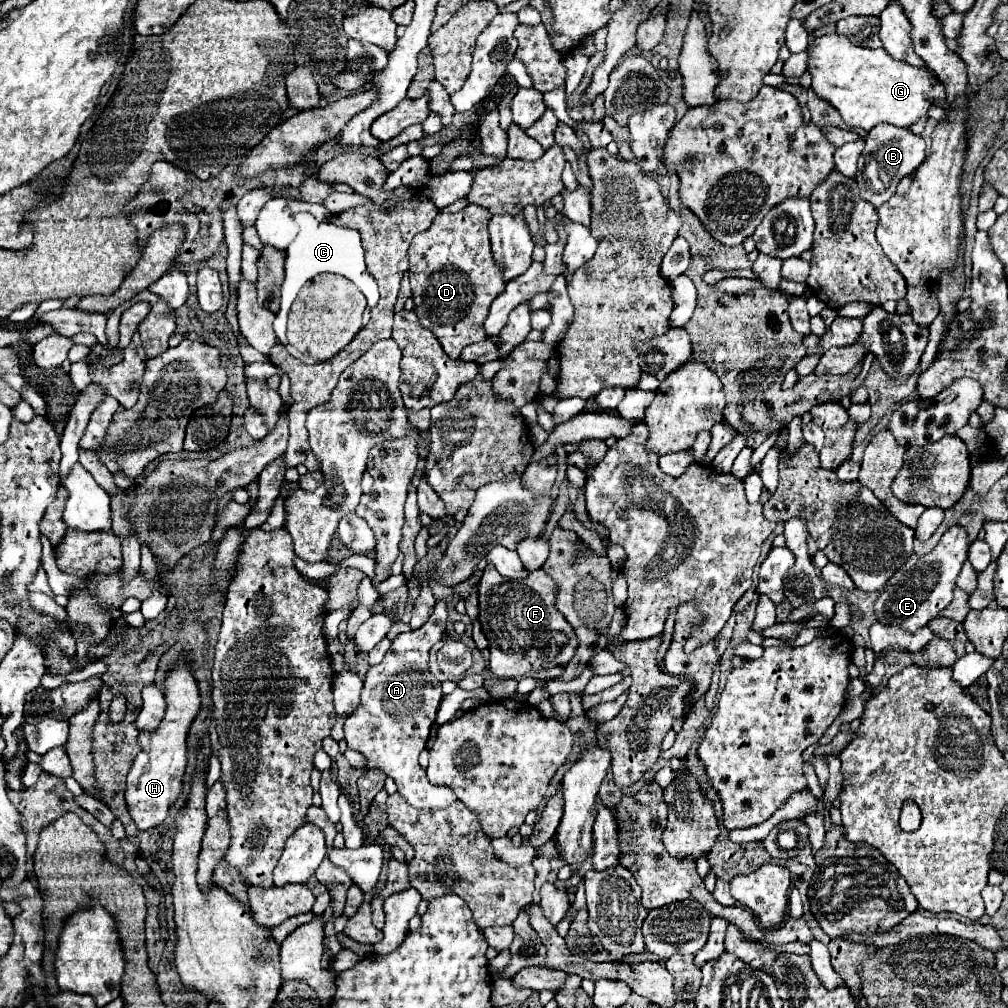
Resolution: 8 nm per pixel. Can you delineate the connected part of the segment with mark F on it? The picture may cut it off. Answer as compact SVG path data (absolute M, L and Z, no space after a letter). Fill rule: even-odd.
M486 565L482 579L478 583L478 601L480 601L480 625L490 641L490 671L496 677L524 677L534 671L562 667L572 661L578 649L578 637L572 625L556 609L556 583L542 571L536 569L520 581L502 577L494 565Z

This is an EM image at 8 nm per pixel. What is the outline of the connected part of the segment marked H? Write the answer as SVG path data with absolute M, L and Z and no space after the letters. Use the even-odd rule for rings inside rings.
M180 655L168 669L168 675L164 679L164 701L166 701L164 721L160 721L160 725L152 733L140 729L138 733L140 753L132 761L132 767L126 777L124 799L128 813L132 815L138 831L148 831L160 825L168 817L170 805L182 793L184 773L188 763L186 759L188 729L200 711L200 689L188 655Z

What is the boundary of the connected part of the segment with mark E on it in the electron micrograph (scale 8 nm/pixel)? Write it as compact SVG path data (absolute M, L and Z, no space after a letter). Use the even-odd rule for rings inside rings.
M952 525L938 545L924 557L918 559L916 567L904 575L904 579L896 585L888 585L874 603L874 613L878 623L890 627L902 627L908 633L918 631L920 627L928 625L942 609L948 607L952 601L952 593L956 587L956 579L960 569L968 557L968 539L966 531L958 525Z

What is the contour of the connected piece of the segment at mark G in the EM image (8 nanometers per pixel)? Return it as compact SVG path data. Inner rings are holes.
M824 35L808 47L808 71L812 73L812 89L832 103L844 123L870 131L878 123L892 123L908 129L920 117L928 117L930 107L938 99L946 99L942 85L928 67L908 67L892 59L884 49L856 47L844 35Z

